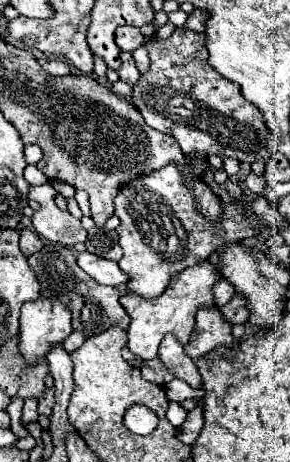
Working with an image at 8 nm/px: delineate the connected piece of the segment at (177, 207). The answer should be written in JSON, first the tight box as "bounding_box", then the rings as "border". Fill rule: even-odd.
{"bounding_box":[116,165,256,299],"border":[[[168,165],[160,171],[150,173],[148,177],[140,177],[140,181],[134,181],[132,185],[126,185],[120,189],[116,201],[116,215],[120,217],[120,225],[116,229],[120,237],[120,247],[124,251],[118,267],[128,275],[126,289],[130,293],[136,293],[144,299],[156,299],[162,295],[162,291],[168,287],[170,277],[184,271],[186,267],[192,267],[200,261],[206,261],[224,241],[242,241],[246,237],[252,237],[256,229],[248,225],[248,221],[242,215],[244,205],[242,203],[222,203],[224,205],[224,221],[220,225],[210,225],[194,207],[194,199],[190,189],[182,185],[180,171],[174,165]]]}

